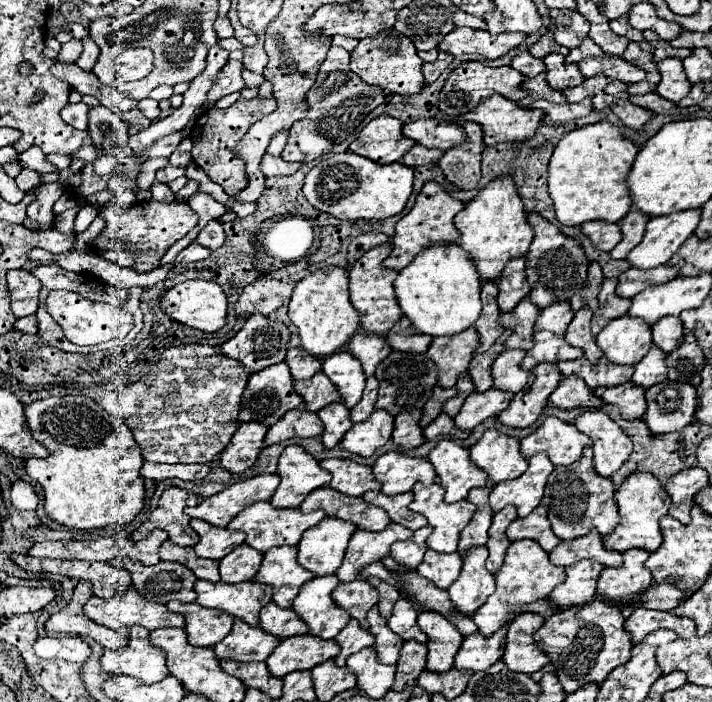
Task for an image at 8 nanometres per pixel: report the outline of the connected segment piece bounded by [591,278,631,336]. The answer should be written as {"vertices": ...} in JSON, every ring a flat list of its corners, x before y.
{"vertices":[[615,278,603,280,601,292,597,296,597,300,599,300,599,312,595,312,593,320,591,320,591,334,593,336,597,336,611,320,625,316,627,310,629,310,629,306,631,306,629,298,621,298,621,296,615,294,615,286,617,286]]}

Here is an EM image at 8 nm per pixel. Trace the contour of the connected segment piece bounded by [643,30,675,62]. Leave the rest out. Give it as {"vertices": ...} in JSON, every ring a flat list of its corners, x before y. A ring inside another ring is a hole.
{"vertices":[[645,30,643,32,645,34,645,38,655,46,655,52,653,52,653,56,655,56,655,60,659,62,659,60,665,60,665,58,671,58,673,56,673,52,675,52,675,48,669,44,669,42,665,42,665,40,661,40,653,30]]}

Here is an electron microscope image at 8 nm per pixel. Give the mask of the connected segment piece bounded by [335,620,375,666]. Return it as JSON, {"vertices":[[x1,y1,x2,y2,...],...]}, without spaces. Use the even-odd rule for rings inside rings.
{"vertices":[[349,620,349,624,339,632,339,636,335,638,335,642,341,646,341,652,335,658,335,664,337,666,345,666,345,660,353,652,359,652,363,648,373,646,375,644,375,638,367,630,361,630,361,626,359,626,357,620]]}

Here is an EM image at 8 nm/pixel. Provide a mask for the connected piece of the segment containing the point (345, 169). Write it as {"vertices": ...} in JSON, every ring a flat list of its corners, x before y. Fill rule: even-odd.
{"vertices":[[353,152,323,158,305,176,303,194,311,206,341,220,385,220,399,214,413,192,413,170,401,162,377,164]]}

